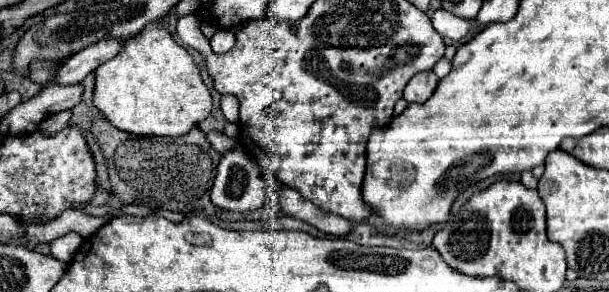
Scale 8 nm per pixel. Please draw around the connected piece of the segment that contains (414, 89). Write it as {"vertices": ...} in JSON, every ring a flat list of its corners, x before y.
{"vertices":[[433,71,419,73,407,83,407,87,403,91,403,99,407,103,425,103,433,95,433,91,437,89,437,83,439,83,439,79,435,77]]}

